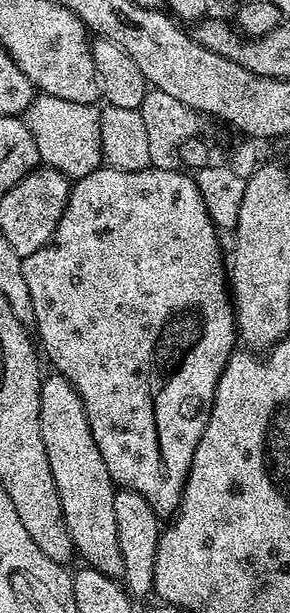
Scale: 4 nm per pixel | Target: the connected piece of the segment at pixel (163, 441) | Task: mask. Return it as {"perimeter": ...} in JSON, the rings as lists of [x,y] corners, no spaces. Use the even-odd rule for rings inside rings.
{"perimeter":[[[104,164],[100,169],[90,172],[90,176],[82,176],[71,183],[68,203],[62,212],[62,220],[58,220],[54,236],[46,245],[38,248],[38,252],[22,260],[22,276],[26,276],[30,300],[34,300],[35,337],[42,350],[44,345],[44,350],[52,361],[51,369],[66,376],[66,380],[74,384],[78,396],[82,396],[82,408],[86,408],[90,432],[94,432],[94,444],[98,444],[98,452],[102,452],[106,472],[110,472],[117,487],[138,492],[138,496],[146,496],[150,508],[159,516],[172,516],[180,509],[184,485],[188,479],[190,464],[194,460],[194,448],[198,448],[198,440],[202,440],[202,432],[208,423],[216,385],[229,356],[238,346],[236,312],[226,281],[226,258],[225,255],[224,258],[220,255],[220,238],[216,234],[220,235],[218,227],[212,222],[196,179],[191,173],[180,168],[118,171]]]}

